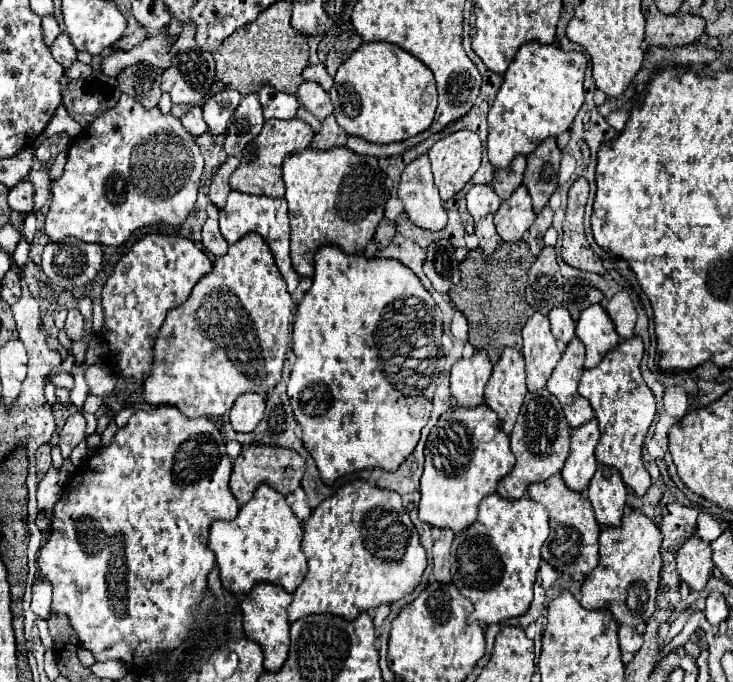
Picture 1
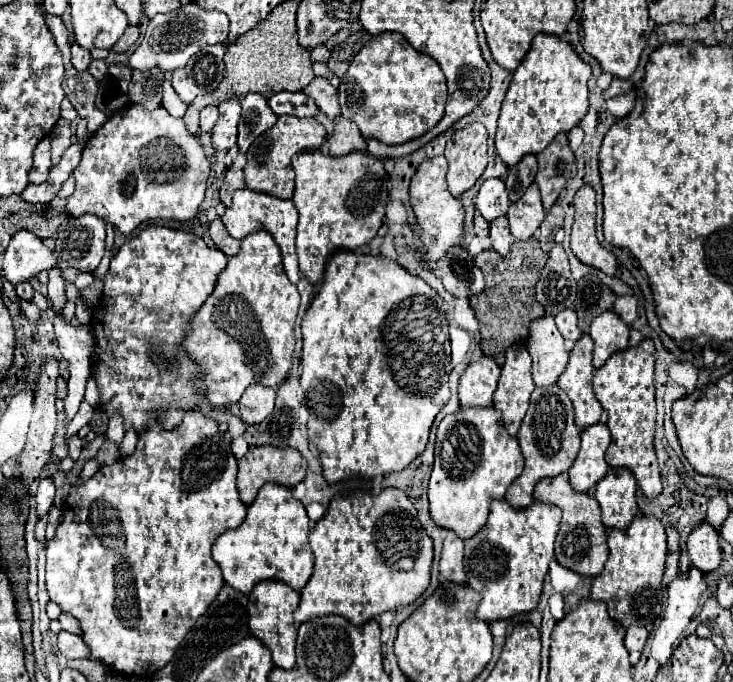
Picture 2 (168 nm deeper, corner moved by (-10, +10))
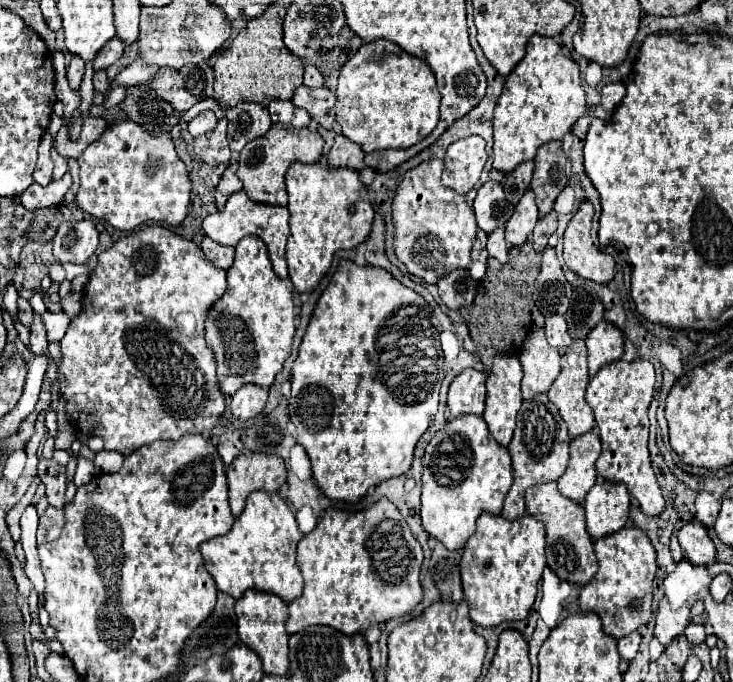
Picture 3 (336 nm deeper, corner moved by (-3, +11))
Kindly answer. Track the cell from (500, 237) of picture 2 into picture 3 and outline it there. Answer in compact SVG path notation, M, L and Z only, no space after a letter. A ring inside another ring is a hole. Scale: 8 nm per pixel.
M503 227L495 229L491 235L489 235L489 241L487 241L487 251L489 251L489 257L495 257L499 263L507 263L507 255L509 255L509 249L511 245L505 241L505 233L503 233Z

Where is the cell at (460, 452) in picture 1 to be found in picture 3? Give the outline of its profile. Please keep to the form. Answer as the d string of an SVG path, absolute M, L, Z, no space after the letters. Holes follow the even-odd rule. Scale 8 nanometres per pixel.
M463 415L449 421L435 437L429 441L423 457L423 493L421 493L421 523L423 529L441 541L449 551L463 551L469 537L475 533L475 521L481 513L501 515L503 499L513 483L511 471L511 455L507 447L501 447L493 441L483 417L479 415Z

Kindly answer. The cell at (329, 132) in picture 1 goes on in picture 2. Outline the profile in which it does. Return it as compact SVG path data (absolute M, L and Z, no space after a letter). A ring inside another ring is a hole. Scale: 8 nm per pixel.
M336 118L336 128L330 136L330 154L332 156L342 156L354 150L366 150L366 140L356 128L354 122L348 122L346 118Z

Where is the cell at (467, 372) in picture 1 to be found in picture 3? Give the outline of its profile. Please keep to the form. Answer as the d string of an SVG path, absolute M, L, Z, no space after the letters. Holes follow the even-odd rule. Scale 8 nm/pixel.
M475 369L461 371L449 385L449 411L453 417L483 415L485 409L485 373Z

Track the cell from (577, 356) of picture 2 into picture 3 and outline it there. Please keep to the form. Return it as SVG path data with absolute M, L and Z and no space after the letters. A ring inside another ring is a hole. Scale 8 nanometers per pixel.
M575 339L575 341L569 345L567 353L561 357L561 363L563 363L563 365L561 365L563 369L561 369L559 377L555 379L555 383L551 385L551 389L547 391L547 395L549 395L549 401L553 401L555 407L559 409L561 417L565 419L567 429L569 429L569 437L575 439L575 437L585 435L587 431L591 431L593 425L595 425L593 411L591 411L591 407L589 407L587 401L585 401L585 387L587 387L587 383L589 383L589 373L587 373L587 347L585 347L585 341L583 341L583 339Z

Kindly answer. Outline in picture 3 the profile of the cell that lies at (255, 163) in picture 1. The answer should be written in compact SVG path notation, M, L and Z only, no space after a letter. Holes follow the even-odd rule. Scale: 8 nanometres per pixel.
M275 123L267 135L249 141L239 157L237 177L243 181L243 191L251 201L267 205L287 205L285 195L285 171L293 163L317 163L323 151L323 137L309 129L293 129L291 125Z

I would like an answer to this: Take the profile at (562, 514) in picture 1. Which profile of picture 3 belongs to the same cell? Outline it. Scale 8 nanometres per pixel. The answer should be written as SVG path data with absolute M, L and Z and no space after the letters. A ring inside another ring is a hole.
M557 483L533 485L525 493L527 513L545 523L547 531L547 565L555 575L571 585L587 585L597 573L597 557L593 551L593 539L585 529L585 511L579 503L563 497L557 491Z

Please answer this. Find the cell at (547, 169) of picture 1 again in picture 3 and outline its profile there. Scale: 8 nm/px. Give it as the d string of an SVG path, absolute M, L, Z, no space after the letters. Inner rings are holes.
M549 141L537 149L535 173L531 179L531 189L535 191L535 201L539 207L539 217L545 217L563 191L567 183L567 157L561 149L561 141Z

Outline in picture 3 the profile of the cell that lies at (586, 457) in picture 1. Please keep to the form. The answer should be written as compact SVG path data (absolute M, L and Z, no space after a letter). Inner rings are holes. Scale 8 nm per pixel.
M585 433L571 441L571 457L565 473L557 479L559 493L581 503L597 481L595 461L601 455L601 441L595 433Z

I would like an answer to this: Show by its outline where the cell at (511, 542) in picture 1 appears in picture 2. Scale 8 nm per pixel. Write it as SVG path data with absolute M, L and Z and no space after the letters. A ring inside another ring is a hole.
M494 500L490 506L488 522L480 532L464 542L464 570L468 576L468 586L482 594L482 602L476 616L484 622L512 618L522 612L532 612L538 606L542 594L542 582L548 572L548 564L554 556L554 540L560 524L560 510L544 502L536 502L530 508L512 508L506 500Z

